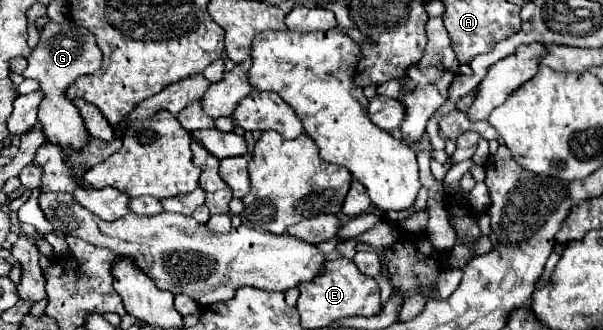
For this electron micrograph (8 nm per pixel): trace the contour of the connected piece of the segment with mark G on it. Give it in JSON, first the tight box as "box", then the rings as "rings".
{"box":[22,22,102,150],"rings":[[[50,22],[42,28],[38,46],[28,56],[28,68],[24,70],[22,76],[40,82],[40,90],[44,98],[40,102],[38,120],[40,120],[42,132],[46,134],[50,142],[60,144],[60,146],[78,148],[78,150],[88,142],[90,136],[84,128],[82,116],[78,114],[76,106],[70,100],[66,100],[66,90],[70,84],[76,82],[78,76],[96,72],[100,64],[102,64],[102,52],[96,44],[94,34],[88,32],[86,28],[80,28],[72,22],[62,22],[62,24]]]}

